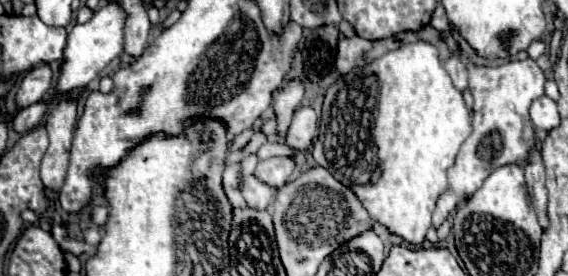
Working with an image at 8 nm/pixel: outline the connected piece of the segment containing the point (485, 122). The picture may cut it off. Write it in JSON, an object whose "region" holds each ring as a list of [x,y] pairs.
{"region":[[[525,59],[525,61],[509,61],[505,65],[499,65],[497,71],[495,67],[479,67],[479,65],[469,65],[469,83],[471,83],[471,93],[473,93],[473,133],[465,139],[465,143],[461,145],[453,167],[449,167],[447,171],[447,179],[449,179],[449,187],[447,191],[437,199],[437,207],[433,211],[433,225],[439,227],[455,209],[461,201],[465,201],[467,197],[471,197],[481,185],[483,181],[499,167],[503,165],[519,165],[525,167],[529,163],[529,151],[535,147],[535,131],[533,131],[533,123],[529,117],[529,107],[535,99],[545,95],[545,75],[539,69],[539,65],[533,59]]]}

